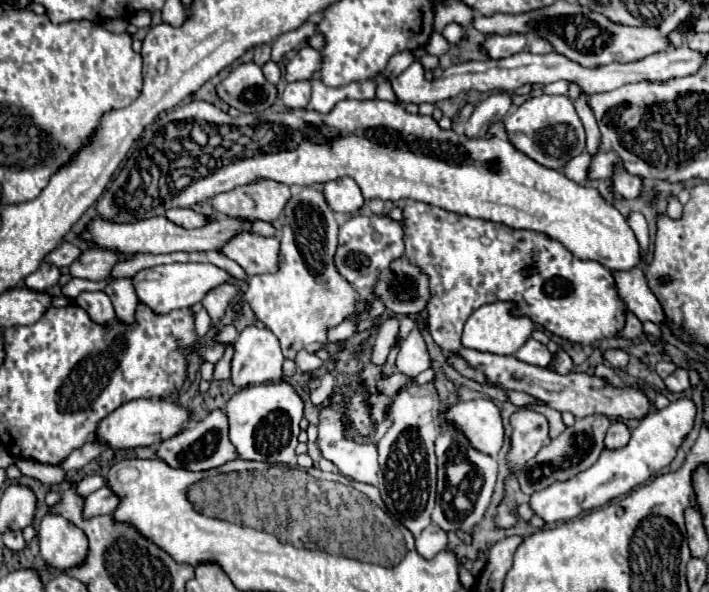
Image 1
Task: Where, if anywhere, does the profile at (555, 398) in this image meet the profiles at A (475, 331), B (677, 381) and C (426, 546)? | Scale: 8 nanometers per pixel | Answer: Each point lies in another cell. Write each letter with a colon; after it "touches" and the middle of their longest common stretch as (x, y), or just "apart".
A: touches (487, 352)
B: apart
C: apart

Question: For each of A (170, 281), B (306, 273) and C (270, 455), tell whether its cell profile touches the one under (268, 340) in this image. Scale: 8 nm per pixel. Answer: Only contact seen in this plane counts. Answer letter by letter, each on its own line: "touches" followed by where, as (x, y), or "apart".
A: apart
B: touches (276, 337)
C: touches (259, 384)

